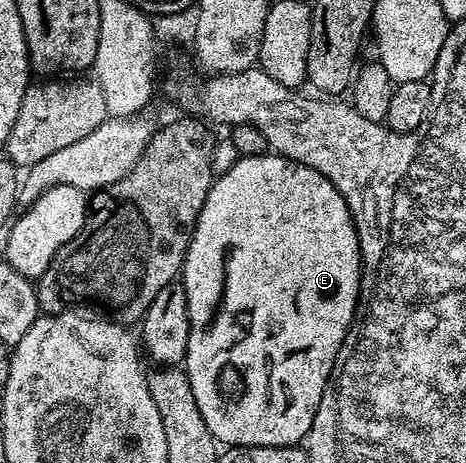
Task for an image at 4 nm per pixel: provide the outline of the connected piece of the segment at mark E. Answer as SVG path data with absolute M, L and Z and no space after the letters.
M267 153L243 155L226 173L215 178L200 209L200 217L190 232L190 244L182 263L180 282L188 297L190 318L184 370L192 385L192 397L196 397L196 405L200 405L200 417L204 417L204 425L208 425L219 444L231 447L292 447L305 440L312 429L316 409L320 409L320 397L324 397L324 389L330 380L344 337L354 324L361 280L362 254L354 219L350 216L344 197L334 188L332 181L328 181L328 177L303 163Z

